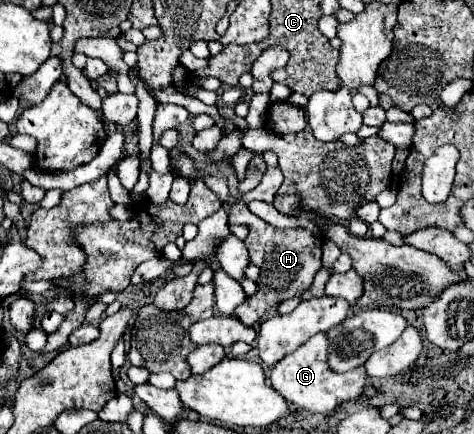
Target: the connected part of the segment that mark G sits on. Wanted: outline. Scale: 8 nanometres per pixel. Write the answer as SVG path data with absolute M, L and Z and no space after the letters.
M324 333L314 335L312 339L302 343L296 351L286 355L284 359L280 359L280 363L276 363L272 367L272 373L270 373L272 387L286 401L296 403L298 407L308 409L312 413L324 413L324 415L330 415L336 405L356 399L364 387L364 379L366 379L364 367L352 369L348 373L334 373L334 371L330 371L330 367L326 363L326 353L328 353L326 335Z

